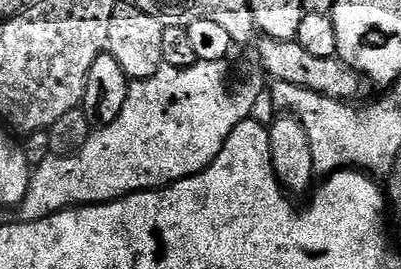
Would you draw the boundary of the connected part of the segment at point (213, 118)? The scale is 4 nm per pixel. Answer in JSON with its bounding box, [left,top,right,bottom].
[18,60,264,224]

